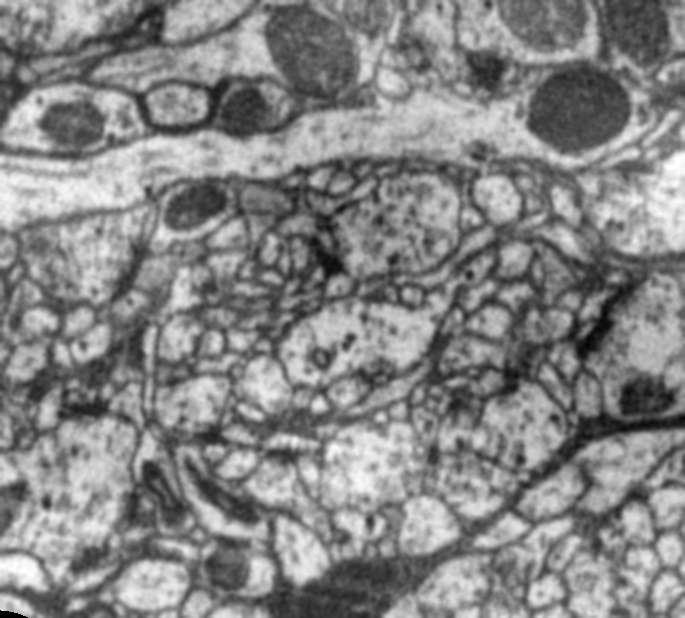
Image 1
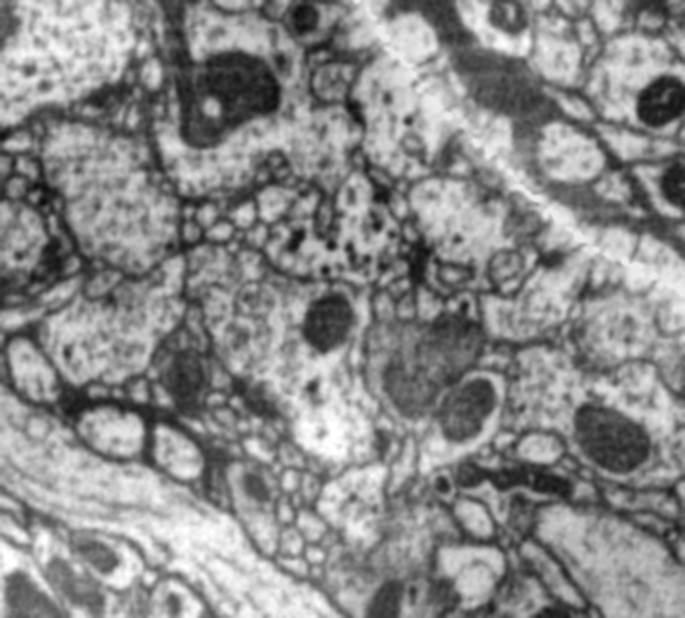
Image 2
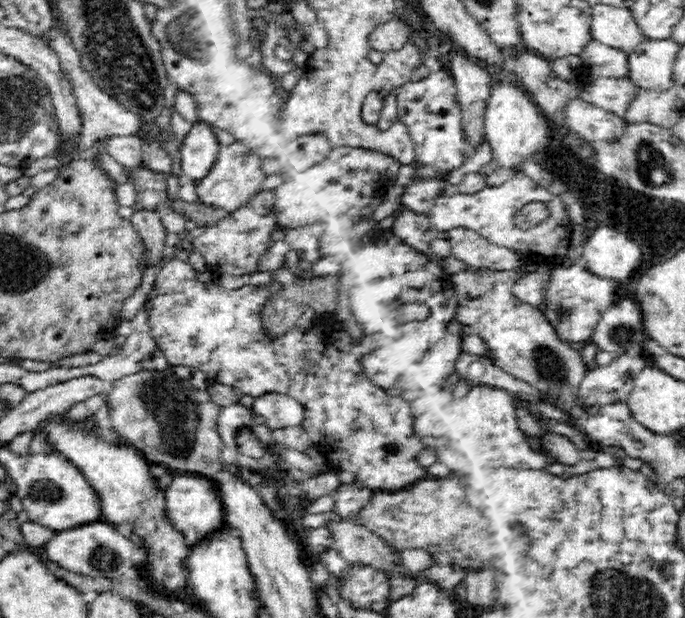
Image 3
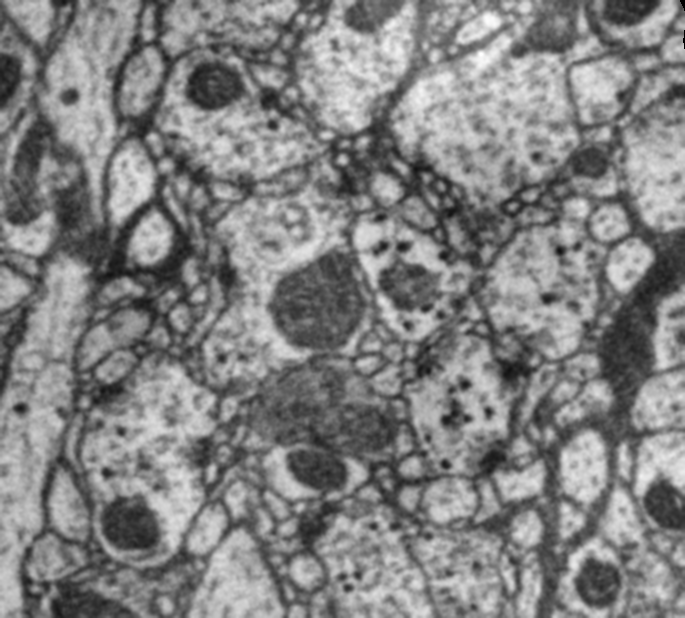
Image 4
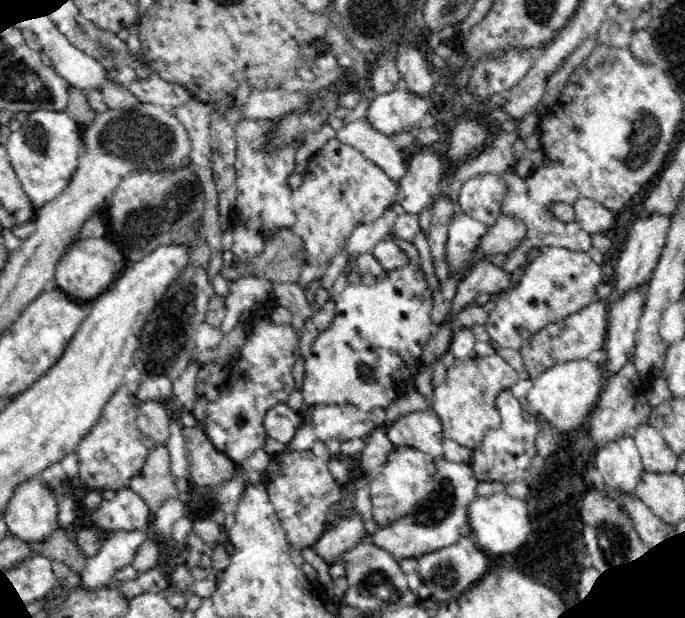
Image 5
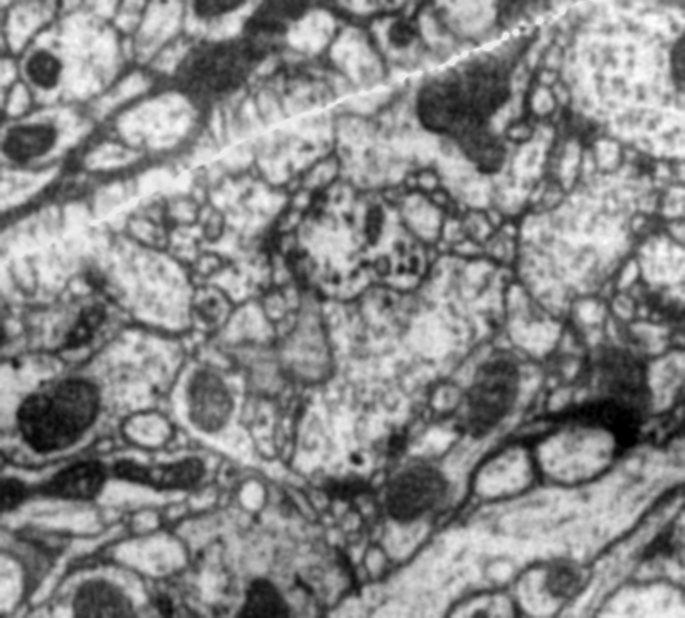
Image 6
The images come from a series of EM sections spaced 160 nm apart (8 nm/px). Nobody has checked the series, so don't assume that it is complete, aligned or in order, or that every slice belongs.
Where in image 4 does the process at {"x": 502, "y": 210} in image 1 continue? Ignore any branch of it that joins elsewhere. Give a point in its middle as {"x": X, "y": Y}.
{"x": 306, "y": 573}

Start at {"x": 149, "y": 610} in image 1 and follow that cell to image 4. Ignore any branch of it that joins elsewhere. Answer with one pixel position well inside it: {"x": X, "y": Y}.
{"x": 600, "y": 87}

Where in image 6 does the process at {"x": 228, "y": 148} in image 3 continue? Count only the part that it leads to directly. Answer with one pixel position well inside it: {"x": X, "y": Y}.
{"x": 208, "y": 404}

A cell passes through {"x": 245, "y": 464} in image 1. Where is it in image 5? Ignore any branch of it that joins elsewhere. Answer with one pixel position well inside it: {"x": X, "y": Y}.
{"x": 350, "y": 529}

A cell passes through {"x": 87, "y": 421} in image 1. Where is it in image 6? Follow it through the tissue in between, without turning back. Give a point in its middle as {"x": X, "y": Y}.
{"x": 679, "y": 83}

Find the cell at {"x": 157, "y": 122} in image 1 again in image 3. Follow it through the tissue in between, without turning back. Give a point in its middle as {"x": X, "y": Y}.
{"x": 192, "y": 505}

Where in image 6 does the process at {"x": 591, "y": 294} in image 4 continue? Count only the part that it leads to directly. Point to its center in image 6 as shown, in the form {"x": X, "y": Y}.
{"x": 285, "y": 146}

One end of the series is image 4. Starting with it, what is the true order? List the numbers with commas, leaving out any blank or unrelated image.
4, 2, 6, 3, 5, 1

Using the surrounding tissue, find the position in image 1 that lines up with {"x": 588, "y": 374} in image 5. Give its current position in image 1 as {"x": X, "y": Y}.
{"x": 478, "y": 524}

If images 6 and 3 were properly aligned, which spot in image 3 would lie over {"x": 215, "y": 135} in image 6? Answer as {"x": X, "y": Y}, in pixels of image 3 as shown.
{"x": 500, "y": 158}

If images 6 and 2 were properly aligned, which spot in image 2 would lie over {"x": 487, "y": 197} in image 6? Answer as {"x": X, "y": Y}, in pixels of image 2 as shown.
{"x": 210, "y": 182}

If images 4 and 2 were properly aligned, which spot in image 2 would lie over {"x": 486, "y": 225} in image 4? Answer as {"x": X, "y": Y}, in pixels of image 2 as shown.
{"x": 320, "y": 137}

